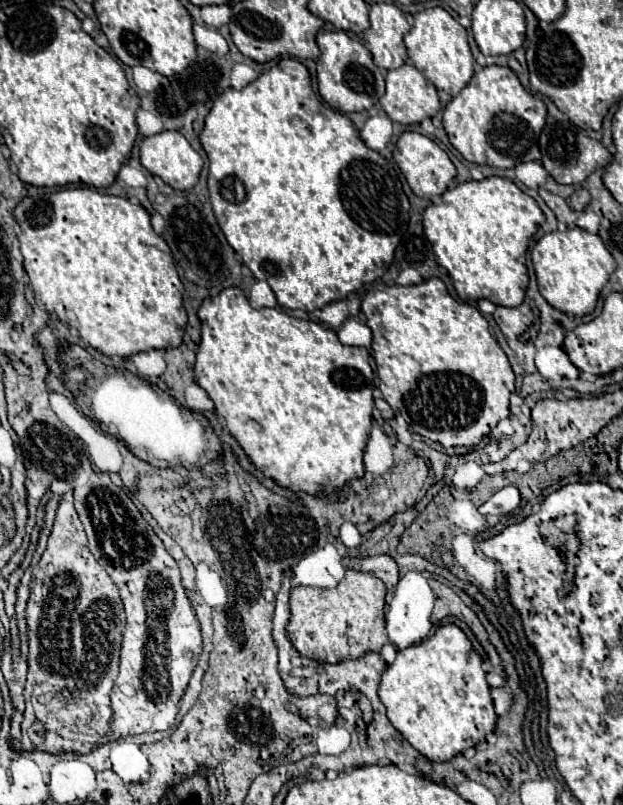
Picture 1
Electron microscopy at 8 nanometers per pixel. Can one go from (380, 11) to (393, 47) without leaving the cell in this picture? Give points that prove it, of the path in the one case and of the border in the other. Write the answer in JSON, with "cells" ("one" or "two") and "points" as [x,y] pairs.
{"cells":"one","points":[[383,28]]}

